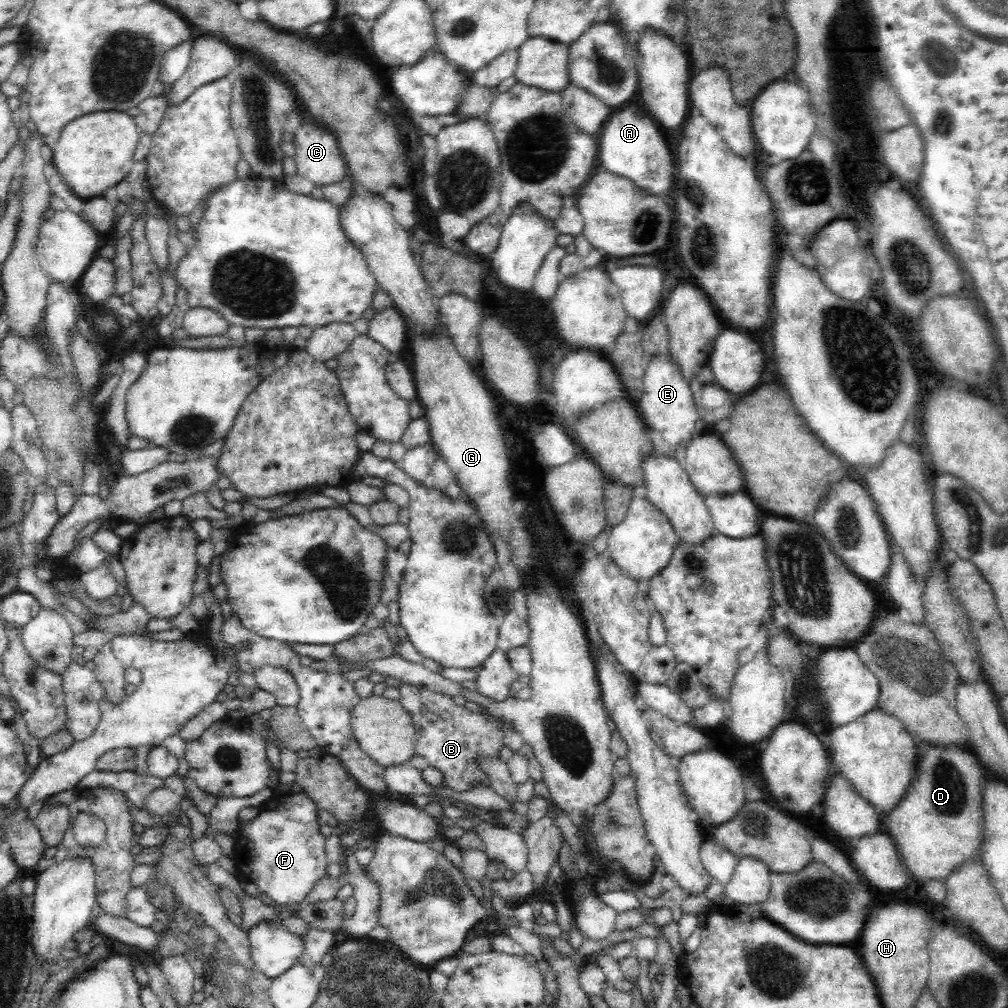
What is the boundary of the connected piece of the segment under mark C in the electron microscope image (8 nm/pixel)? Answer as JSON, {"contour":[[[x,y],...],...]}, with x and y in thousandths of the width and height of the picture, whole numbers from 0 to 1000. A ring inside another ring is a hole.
{"contour":[[[303,113],[299,116],[298,125],[293,134],[291,143],[294,147],[295,173],[318,186],[345,177],[344,162],[340,160],[341,156],[334,144],[333,134],[327,132],[325,128],[317,126],[317,124],[313,124]]]}

